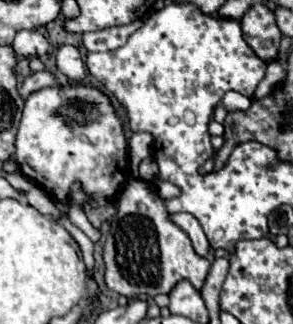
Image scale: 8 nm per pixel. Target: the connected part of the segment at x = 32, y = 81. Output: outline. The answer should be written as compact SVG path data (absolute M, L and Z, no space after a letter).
M43 70L43 72L33 72L31 76L25 78L23 86L19 88L19 94L23 98L27 98L27 94L35 92L35 90L41 90L41 88L47 88L47 86L53 86L55 84L55 74L49 72L49 70Z

